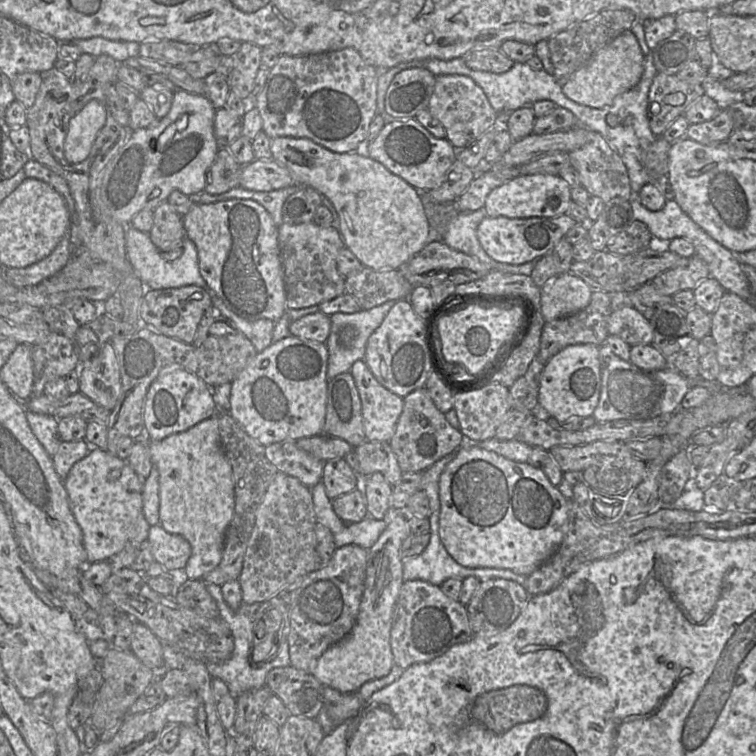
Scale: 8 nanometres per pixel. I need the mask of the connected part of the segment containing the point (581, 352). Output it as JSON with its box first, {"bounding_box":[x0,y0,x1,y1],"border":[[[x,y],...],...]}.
{"bounding_box":[538,345,601,421],"border":[[[571,345],[554,355],[544,366],[539,380],[538,403],[550,417],[565,421],[572,417],[592,416],[601,393],[599,347]]]}

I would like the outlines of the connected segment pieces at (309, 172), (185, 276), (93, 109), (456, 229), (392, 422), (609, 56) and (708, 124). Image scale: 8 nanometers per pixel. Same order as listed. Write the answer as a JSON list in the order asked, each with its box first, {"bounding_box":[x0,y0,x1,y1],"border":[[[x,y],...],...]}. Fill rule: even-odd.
[{"bounding_box":[270,137,433,270],"border":[[[294,137],[271,138],[270,150],[272,159],[289,171],[295,183],[315,189],[330,201],[335,211],[333,227],[340,232],[346,248],[365,267],[375,270],[400,268],[433,238],[433,230],[422,193],[363,151],[335,153],[312,140]]]},{"bounding_box":[126,227,208,289],"border":[[[126,227],[126,252],[129,262],[135,273],[140,277],[148,289],[173,289],[183,286],[199,286],[208,289],[205,280],[199,270],[198,253],[195,244],[184,239],[181,250],[182,255],[173,261],[163,257],[163,253],[153,244],[146,232],[139,231],[133,227]]]},{"bounding_box":[64,99,107,163],"border":[[[93,99],[71,118],[64,140],[64,155],[68,161],[79,163],[88,157],[107,116],[105,105]]]},{"bounding_box":[439,209,534,276],"border":[[[482,209],[454,214],[448,219],[439,238],[449,247],[479,259],[490,266],[492,270],[530,276],[534,262],[521,265],[500,263],[492,259],[482,248],[477,238],[477,227],[486,216]]]},{"bounding_box":[349,360,403,443],"border":[[[363,360],[356,361],[349,373],[360,396],[366,439],[388,443],[403,410],[403,398],[381,385]]]},{"bounding_box":[561,30,644,108],"border":[[[627,30],[599,48],[589,61],[561,86],[562,91],[578,104],[602,108],[612,103],[616,96],[631,90],[639,83],[644,71],[644,59],[637,38]]]},{"bounding_box":[686,108,734,145],"border":[[[721,108],[715,118],[702,123],[690,124],[686,136],[705,145],[716,145],[728,141],[734,129],[733,118],[728,108]]]}]

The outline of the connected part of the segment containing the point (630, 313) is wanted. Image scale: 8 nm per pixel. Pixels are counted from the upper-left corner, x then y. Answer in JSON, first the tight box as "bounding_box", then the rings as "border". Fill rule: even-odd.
{"bounding_box":[608,307,653,346],"border":[[[621,307],[610,315],[608,332],[631,346],[651,345],[653,342],[649,320],[631,307]]]}

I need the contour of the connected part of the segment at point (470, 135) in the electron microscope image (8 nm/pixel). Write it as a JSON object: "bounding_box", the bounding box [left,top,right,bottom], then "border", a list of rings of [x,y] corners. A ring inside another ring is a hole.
{"bounding_box":[427,75,500,150],"border":[[[464,75],[436,76],[427,111],[441,122],[446,130],[446,139],[457,150],[474,143],[500,121],[498,113],[492,108],[482,88]]]}

